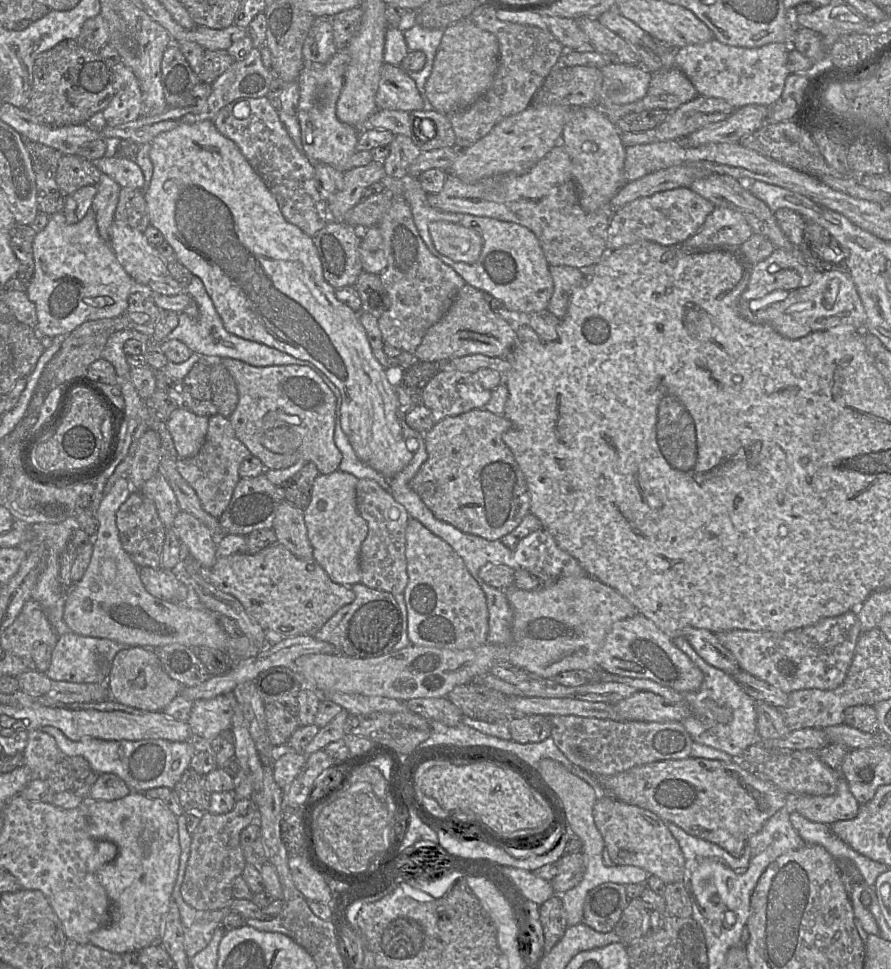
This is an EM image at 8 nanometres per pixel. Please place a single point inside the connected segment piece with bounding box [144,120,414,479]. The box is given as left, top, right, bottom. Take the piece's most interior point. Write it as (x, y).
(263, 274)

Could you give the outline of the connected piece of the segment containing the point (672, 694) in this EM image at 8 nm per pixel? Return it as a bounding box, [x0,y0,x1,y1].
[596,636,761,760]

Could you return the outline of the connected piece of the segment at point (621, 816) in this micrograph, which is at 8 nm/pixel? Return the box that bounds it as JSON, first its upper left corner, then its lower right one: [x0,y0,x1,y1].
[593,795,683,884]

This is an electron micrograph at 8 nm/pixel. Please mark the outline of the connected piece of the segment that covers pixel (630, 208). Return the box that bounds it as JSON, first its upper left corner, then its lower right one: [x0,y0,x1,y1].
[607,187,714,251]

